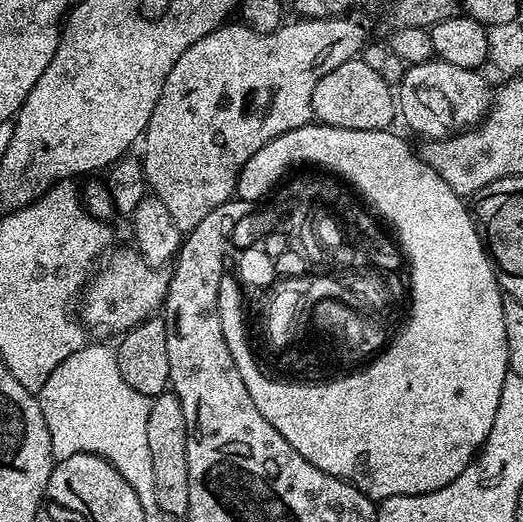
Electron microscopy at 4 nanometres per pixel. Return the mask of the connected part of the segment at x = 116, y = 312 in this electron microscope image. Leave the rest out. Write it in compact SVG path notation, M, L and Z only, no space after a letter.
M121 246L118 250L110 249L100 263L101 271L99 266L83 290L83 322L90 331L102 330L105 334L120 335L145 319L154 317L165 305L169 296L170 275L164 269L154 268L141 255L140 249L130 246Z

